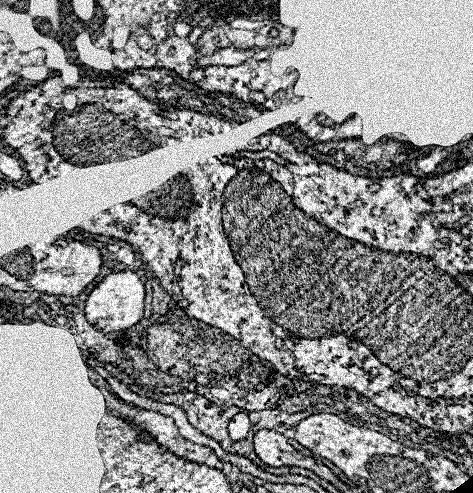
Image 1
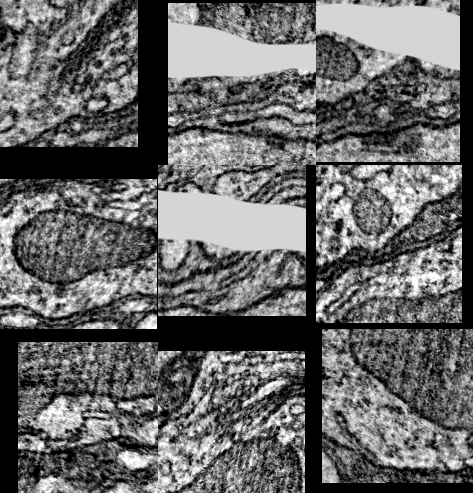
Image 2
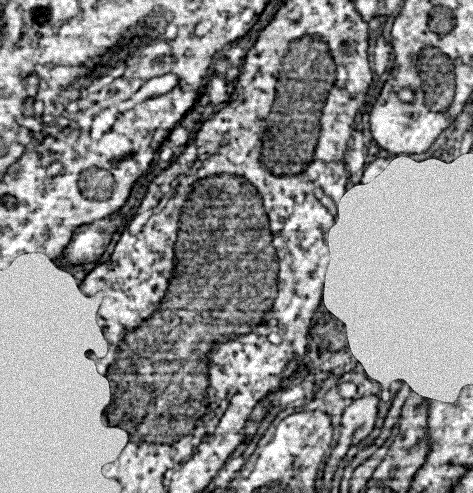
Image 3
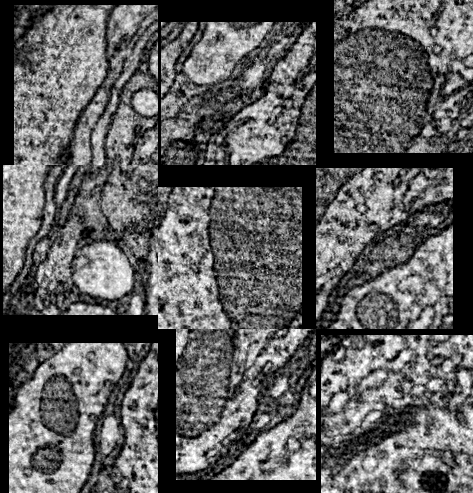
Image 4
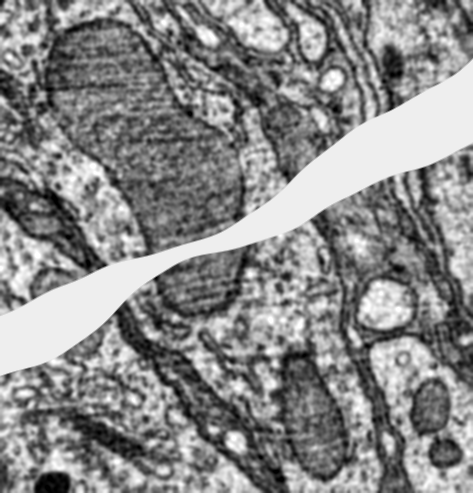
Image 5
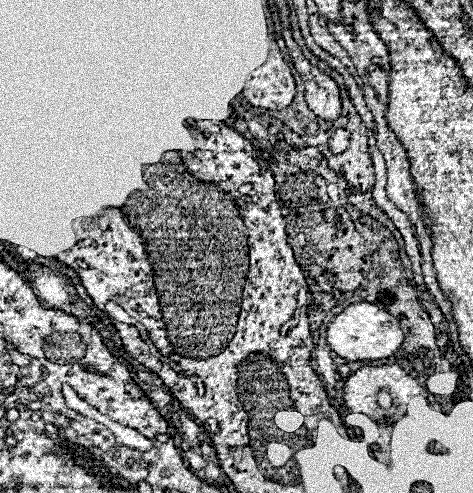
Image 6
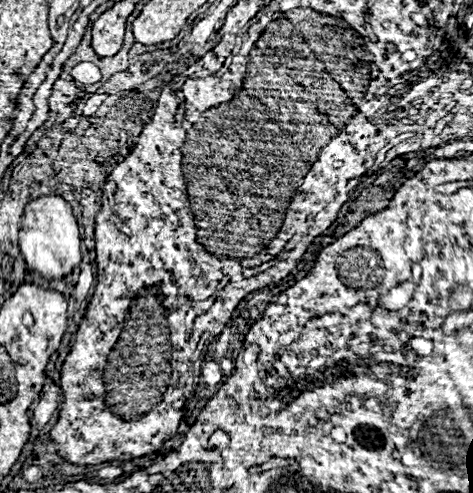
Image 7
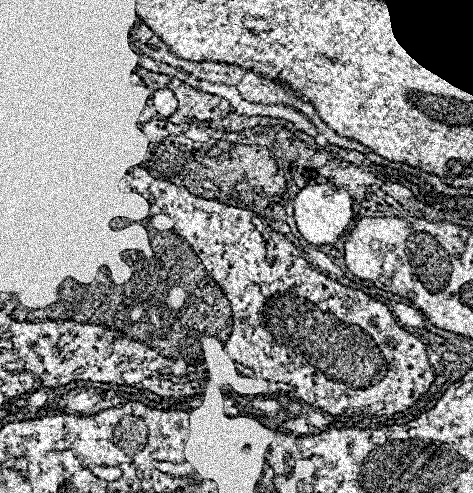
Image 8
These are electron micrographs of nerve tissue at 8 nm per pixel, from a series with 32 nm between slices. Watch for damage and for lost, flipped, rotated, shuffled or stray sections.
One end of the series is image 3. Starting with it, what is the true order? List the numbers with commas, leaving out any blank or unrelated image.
3, 6, 8, 1, 4, 2, 7, 5

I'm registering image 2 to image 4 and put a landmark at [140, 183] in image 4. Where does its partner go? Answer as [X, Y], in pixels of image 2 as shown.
[263, 25]

